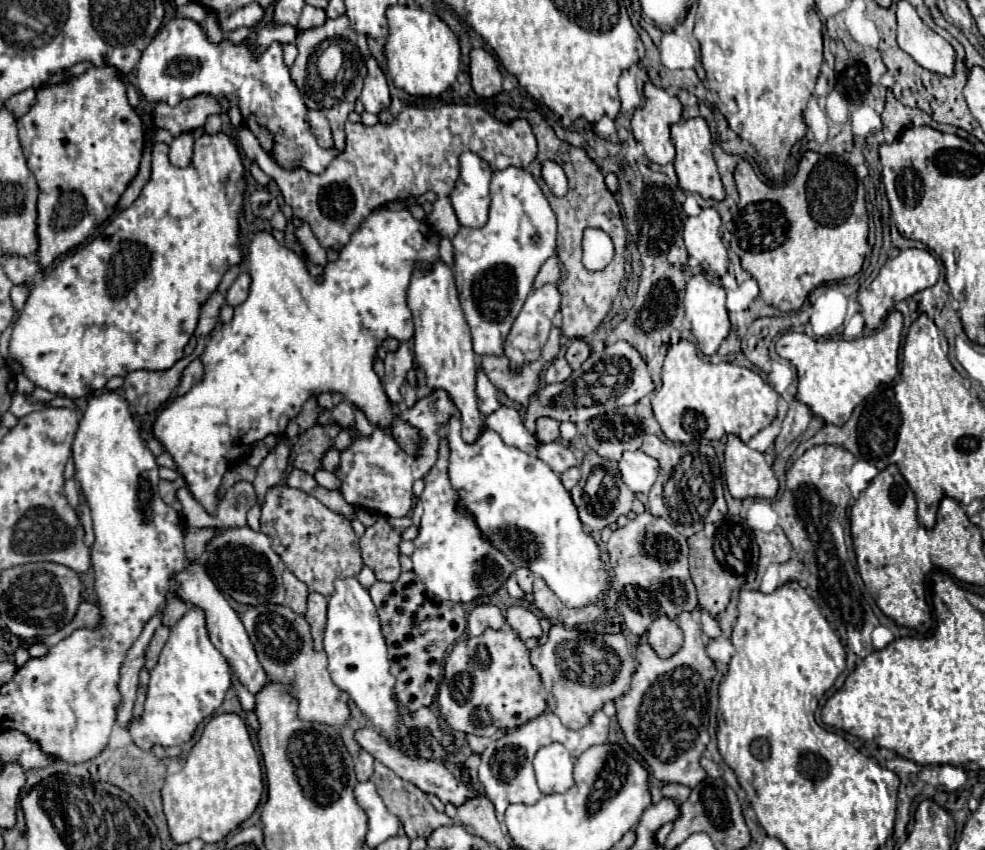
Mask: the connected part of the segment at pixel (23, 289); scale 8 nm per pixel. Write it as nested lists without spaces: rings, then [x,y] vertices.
[[[20,283],[20,285],[12,287],[12,301],[14,301],[16,309],[22,309],[28,293],[30,293],[30,287],[26,287],[26,283]]]

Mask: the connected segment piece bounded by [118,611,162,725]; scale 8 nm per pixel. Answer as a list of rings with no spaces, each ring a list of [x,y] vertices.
[[[162,611],[156,613],[144,627],[142,635],[136,639],[136,643],[130,647],[126,661],[120,669],[120,693],[122,693],[122,705],[118,709],[118,721],[122,725],[128,725],[132,719],[132,707],[136,699],[136,689],[138,689],[138,675],[140,669],[144,667],[146,661],[146,647],[150,643],[150,635],[162,625]]]

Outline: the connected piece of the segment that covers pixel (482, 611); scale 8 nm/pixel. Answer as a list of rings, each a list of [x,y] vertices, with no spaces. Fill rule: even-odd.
[[[480,603],[480,605],[476,605],[476,607],[470,609],[470,615],[468,615],[468,631],[472,635],[482,635],[486,627],[502,629],[504,623],[506,623],[504,615],[492,603]]]

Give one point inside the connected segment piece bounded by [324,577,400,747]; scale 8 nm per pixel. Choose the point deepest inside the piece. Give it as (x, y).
(358, 661)

